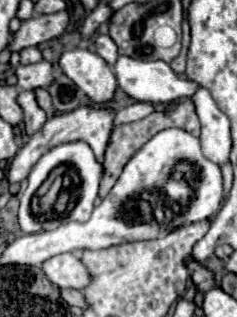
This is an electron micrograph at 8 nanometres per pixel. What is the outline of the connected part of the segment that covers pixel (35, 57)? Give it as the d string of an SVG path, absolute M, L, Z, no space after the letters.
M28 47L24 51L20 51L20 63L22 65L30 65L30 63L40 63L42 61L42 53L38 47Z

